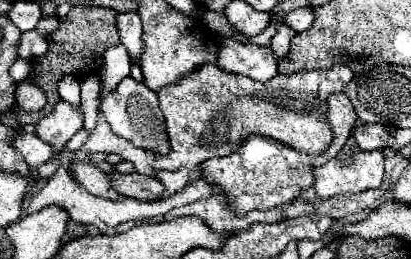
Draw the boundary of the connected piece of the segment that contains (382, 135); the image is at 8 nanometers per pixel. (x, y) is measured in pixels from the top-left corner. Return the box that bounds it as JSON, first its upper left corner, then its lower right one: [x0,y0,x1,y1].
[353,123,393,151]

